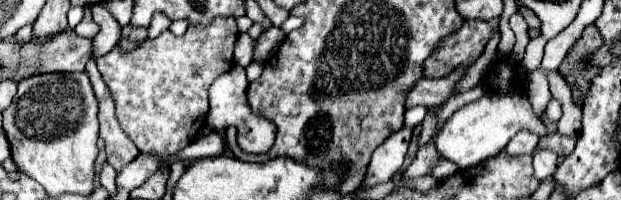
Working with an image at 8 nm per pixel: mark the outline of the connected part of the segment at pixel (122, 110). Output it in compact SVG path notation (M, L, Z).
M219 19L219 23L213 23L213 27L188 27L182 36L175 36L167 30L153 40L146 38L135 51L127 55L123 55L119 49L113 49L107 55L95 59L99 73L113 91L117 119L123 131L133 139L133 143L143 155L157 155L161 159L161 169L167 169L169 157L177 155L189 143L193 143L207 125L207 113L209 113L207 91L219 75L227 73L235 65L233 47L237 35L239 29L235 19Z

